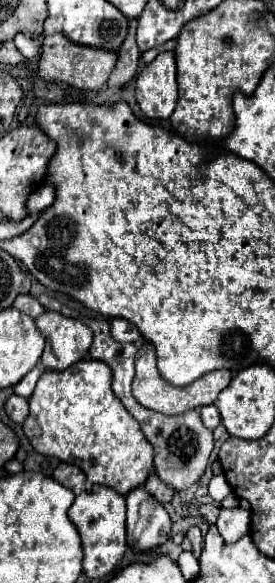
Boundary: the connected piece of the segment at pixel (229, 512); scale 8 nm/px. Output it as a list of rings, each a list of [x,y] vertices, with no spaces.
[[[240,507],[222,509],[216,527],[226,543],[236,543],[240,537],[250,533],[250,511],[244,511]]]

